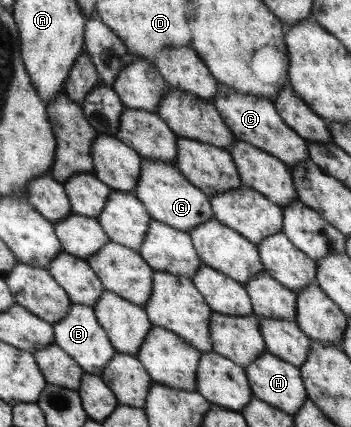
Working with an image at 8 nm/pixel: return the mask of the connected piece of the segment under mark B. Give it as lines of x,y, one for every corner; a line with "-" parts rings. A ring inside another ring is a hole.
71,304
66,315
53,325
54,344
77,363
82,372
101,376
105,365
116,350
111,346
105,331
97,323
93,309
84,304

